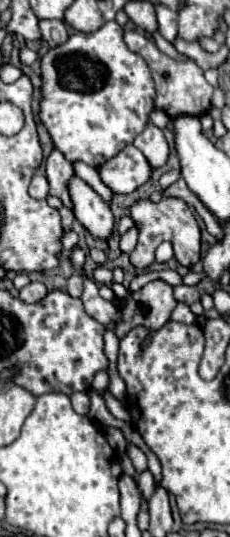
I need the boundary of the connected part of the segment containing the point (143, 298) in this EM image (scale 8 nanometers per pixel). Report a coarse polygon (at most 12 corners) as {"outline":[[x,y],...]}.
{"outline":[[148,282],[128,298],[114,332],[152,330],[170,320],[174,286]]}

